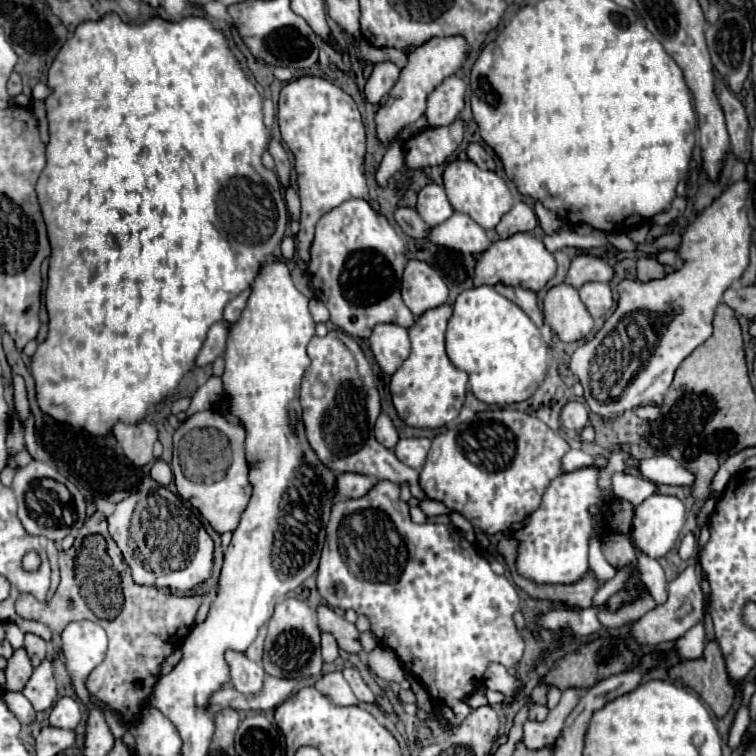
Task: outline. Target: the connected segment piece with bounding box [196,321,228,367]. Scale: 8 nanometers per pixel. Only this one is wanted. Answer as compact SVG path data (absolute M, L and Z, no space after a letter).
M222 321L214 323L208 331L208 337L196 357L196 367L204 367L208 363L212 363L218 355L224 353L224 345L226 345L226 337L228 337L228 325Z

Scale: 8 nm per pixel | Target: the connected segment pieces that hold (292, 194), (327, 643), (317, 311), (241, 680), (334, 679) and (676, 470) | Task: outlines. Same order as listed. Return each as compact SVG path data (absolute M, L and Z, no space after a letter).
M286 187L286 205L288 205L288 211L290 211L290 217L292 219L298 219L300 217L300 199L298 199L298 193L294 191L294 187Z
M322 633L322 657L324 657L324 661L334 663L336 657L340 655L338 651L340 651L338 641L330 633Z
M312 299L312 301L310 301L310 311L312 311L312 317L314 317L314 321L316 321L316 323L328 323L330 315L328 315L326 305L324 305L322 301Z
M226 651L226 663L230 667L232 685L242 693L256 693L264 683L262 663L254 663L240 651Z
M340 671L322 675L316 681L316 689L322 691L336 707L350 707L350 705L358 705L356 695L350 691L350 685L346 683L344 675Z
M670 455L644 459L640 463L640 475L646 479L652 479L656 483L664 485L676 485L676 487L688 487L690 481L694 481L694 473L690 473L682 461L672 459Z

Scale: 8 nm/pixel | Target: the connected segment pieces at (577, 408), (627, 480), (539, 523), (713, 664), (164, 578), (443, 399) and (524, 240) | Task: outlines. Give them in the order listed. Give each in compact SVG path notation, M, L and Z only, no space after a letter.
M568 401L562 409L562 425L566 429L584 429L588 423L588 407L580 401Z
M614 473L612 475L612 491L618 499L624 499L632 503L632 507L638 507L648 495L658 491L658 485L652 481L642 481L640 475L628 475L628 473Z
M594 465L552 479L550 487L546 487L546 495L542 495L538 511L530 513L522 527L514 531L514 539L518 541L518 573L538 585L570 585L580 581L590 569L588 545L598 527L592 521L590 507L598 507L602 511L614 501L614 495L602 493L598 485L598 467Z
M710 641L704 649L702 659L682 661L674 665L668 673L672 679L700 693L702 701L714 711L718 719L722 719L732 707L736 693L734 693L734 687L730 685L724 657L718 649L718 643Z
M162 485L148 491L140 501L136 498L137 492L131 493L108 517L110 535L132 569L134 581L178 593L188 593L206 583L214 569L214 541L194 511Z
M444 303L442 307L434 307L424 315L420 315L414 321L414 325L408 329L412 341L412 353L402 363L402 367L392 375L390 381L392 403L406 425L438 429L450 423L460 413L460 407L466 397L468 375L456 369L446 355L444 335L450 315L452 315L452 307Z
M516 233L508 239L500 239L492 243L482 255L480 261L476 263L476 275L474 275L474 285L510 285L510 287L524 287L534 293L546 287L546 283L554 277L556 273L556 261L552 253L546 251L542 241L532 235L532 233Z

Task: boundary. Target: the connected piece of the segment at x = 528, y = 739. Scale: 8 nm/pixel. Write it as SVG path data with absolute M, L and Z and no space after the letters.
M566 689L562 693L560 703L548 713L544 723L524 723L524 745L530 751L538 751L550 743L554 743L562 731L564 719L570 715L570 711L576 707L580 699L580 691L578 689Z

